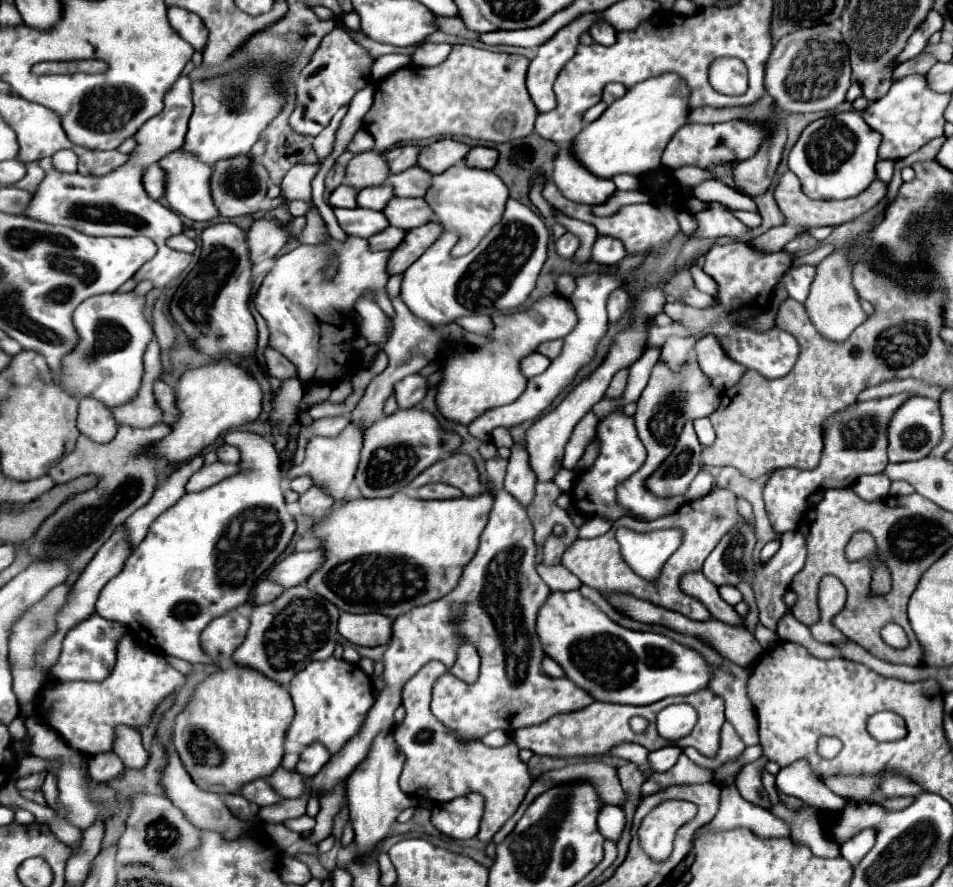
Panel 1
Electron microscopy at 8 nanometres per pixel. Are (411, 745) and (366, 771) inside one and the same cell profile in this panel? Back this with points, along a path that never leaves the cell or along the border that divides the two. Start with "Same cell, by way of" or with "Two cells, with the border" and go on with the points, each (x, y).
Two cells, with the border (392, 729), (395, 742), (398, 743), (399, 750), (402, 750), (402, 753), (405, 755), (405, 763), (399, 778), (400, 789), (419, 800)

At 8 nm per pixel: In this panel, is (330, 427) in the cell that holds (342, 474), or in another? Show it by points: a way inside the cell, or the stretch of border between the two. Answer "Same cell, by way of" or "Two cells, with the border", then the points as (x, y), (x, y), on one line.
Two cells, with the border (306, 445), (312, 437), (337, 437), (351, 422)

